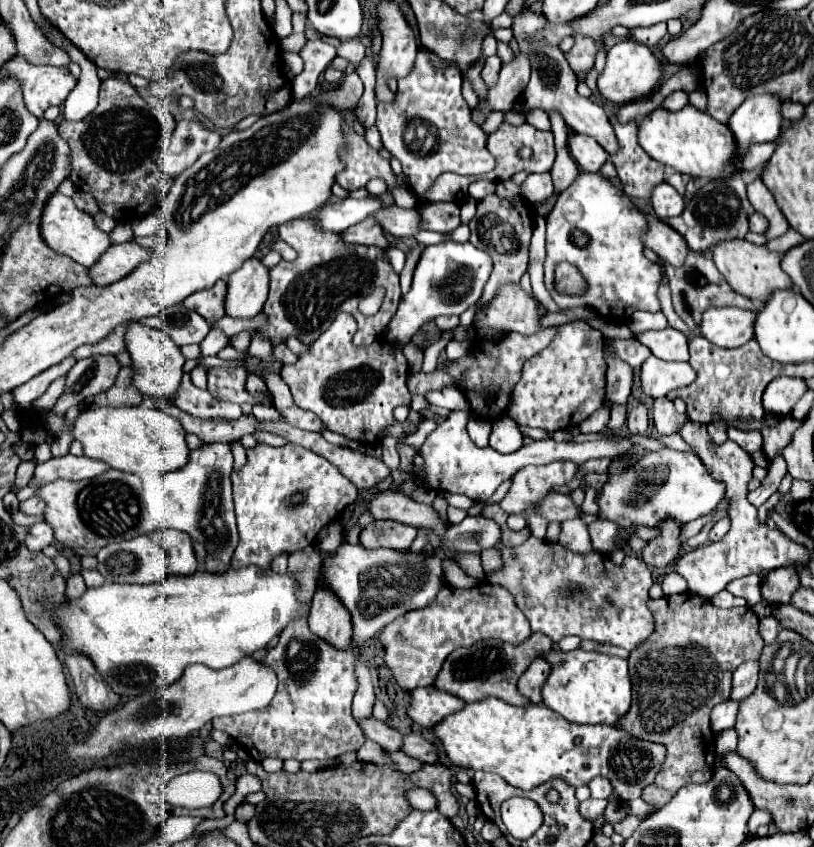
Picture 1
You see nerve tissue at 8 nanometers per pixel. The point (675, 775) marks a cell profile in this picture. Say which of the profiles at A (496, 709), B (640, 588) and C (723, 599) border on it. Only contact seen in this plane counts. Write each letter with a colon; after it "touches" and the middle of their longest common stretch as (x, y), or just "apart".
A: touches (648, 741)
B: touches (654, 625)
C: touches (726, 608)

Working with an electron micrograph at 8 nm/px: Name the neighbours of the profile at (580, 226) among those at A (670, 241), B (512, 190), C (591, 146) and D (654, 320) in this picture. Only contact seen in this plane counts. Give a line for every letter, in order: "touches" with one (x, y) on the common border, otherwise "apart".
A: touches (645, 231)
B: apart
C: touches (589, 172)
D: touches (642, 310)

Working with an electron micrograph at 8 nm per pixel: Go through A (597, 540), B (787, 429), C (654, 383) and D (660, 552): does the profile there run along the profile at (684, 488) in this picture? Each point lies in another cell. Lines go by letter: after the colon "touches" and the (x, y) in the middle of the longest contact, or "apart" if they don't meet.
A: touches (615, 524)
B: apart
C: apart
D: touches (669, 519)

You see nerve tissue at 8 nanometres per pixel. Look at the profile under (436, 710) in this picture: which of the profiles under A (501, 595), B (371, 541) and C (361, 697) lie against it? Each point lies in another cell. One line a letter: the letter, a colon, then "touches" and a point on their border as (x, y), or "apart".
A: touches (421, 687)
B: apart
C: apart

